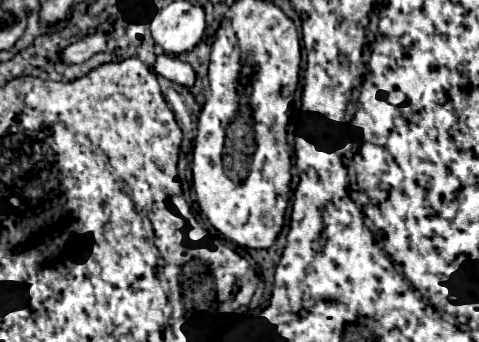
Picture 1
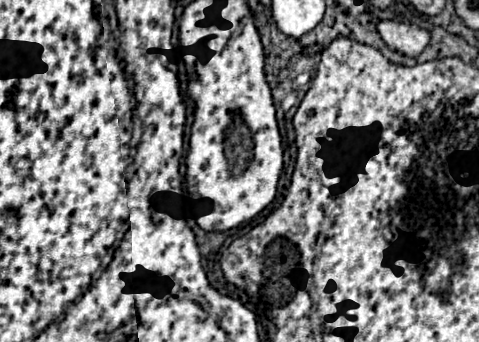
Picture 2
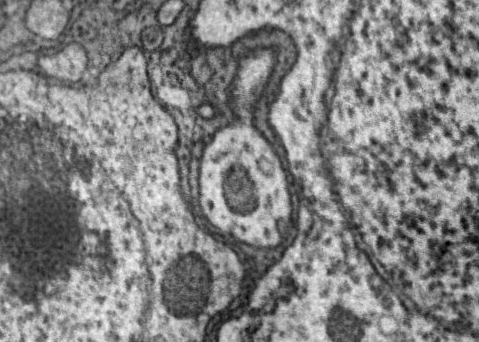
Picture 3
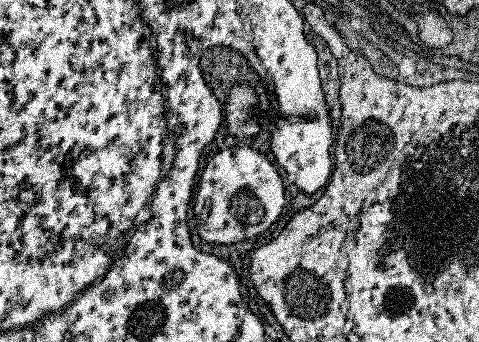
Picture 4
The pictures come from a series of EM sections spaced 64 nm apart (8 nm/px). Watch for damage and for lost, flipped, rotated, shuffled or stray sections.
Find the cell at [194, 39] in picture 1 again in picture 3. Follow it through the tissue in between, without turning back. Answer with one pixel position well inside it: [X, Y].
[168, 13]

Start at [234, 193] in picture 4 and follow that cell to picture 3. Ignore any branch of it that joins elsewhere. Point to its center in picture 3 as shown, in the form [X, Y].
[243, 192]

